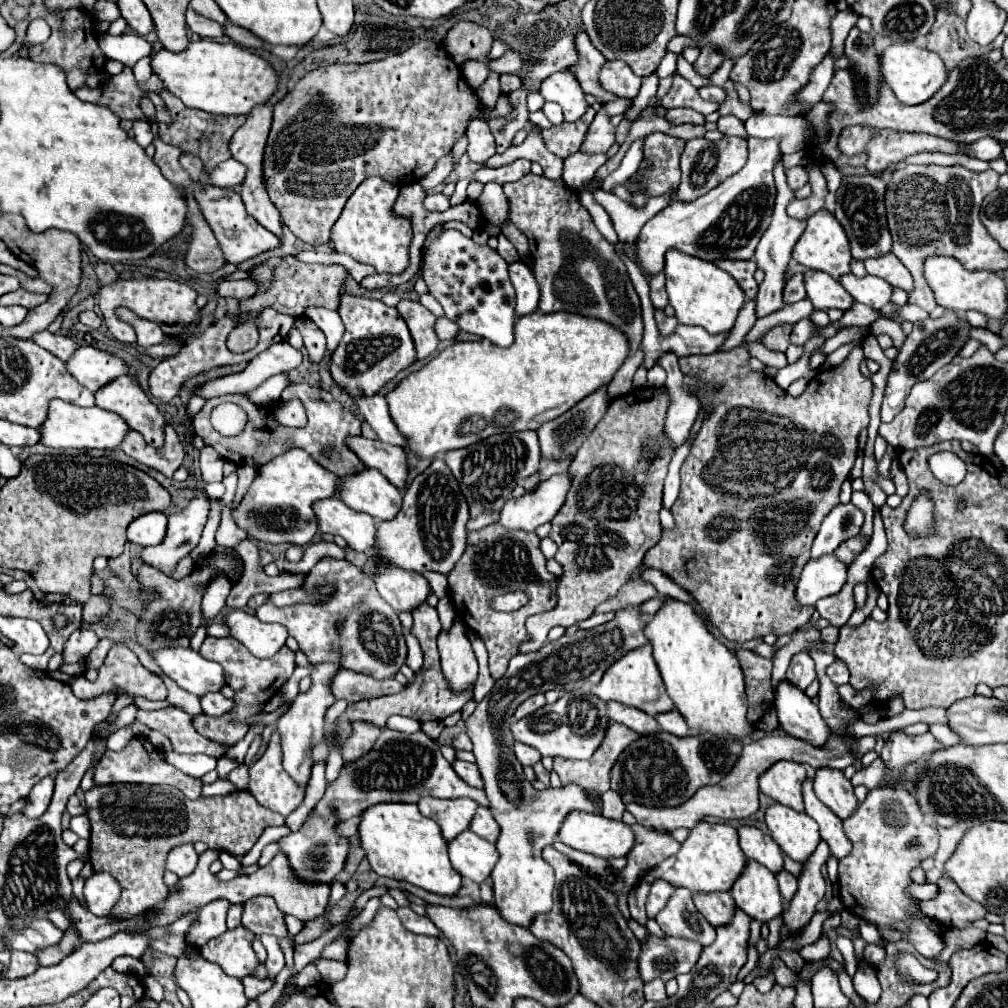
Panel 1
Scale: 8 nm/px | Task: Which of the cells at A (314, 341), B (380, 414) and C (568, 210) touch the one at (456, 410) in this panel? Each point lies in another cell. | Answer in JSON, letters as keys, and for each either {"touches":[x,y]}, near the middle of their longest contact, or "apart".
{"A":"apart","B":{"touches":[395,423]},"C":{"touches":[593,317]}}

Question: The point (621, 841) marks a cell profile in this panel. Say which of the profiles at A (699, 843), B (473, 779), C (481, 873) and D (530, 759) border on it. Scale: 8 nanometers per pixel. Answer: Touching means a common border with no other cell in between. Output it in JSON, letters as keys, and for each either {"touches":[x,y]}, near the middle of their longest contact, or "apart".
{"A":"apart","B":"apart","C":"apart","D":"apart"}

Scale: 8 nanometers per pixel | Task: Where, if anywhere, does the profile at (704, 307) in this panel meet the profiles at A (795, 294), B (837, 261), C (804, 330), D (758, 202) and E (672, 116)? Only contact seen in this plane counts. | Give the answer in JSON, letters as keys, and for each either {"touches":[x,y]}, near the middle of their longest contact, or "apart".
{"A":"apart","B":"apart","C":"apart","D":{"touches":[687,255]},"E":"apart"}

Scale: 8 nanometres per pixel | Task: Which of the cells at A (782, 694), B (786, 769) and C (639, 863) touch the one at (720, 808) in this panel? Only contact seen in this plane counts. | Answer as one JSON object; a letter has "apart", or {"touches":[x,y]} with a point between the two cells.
{"A":{"touches":[806,741]},"B":{"touches":[772,765]},"C":{"touches":[652,829]}}

